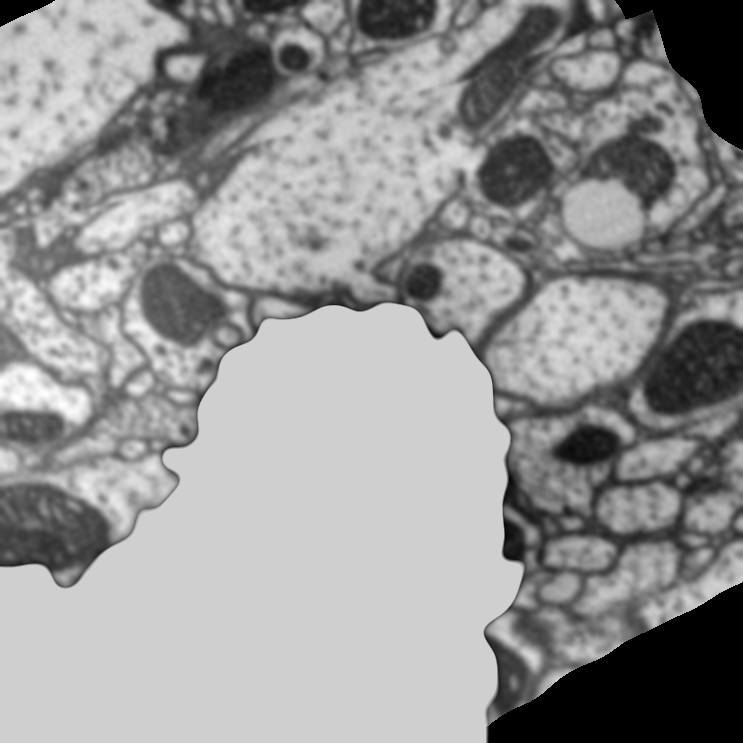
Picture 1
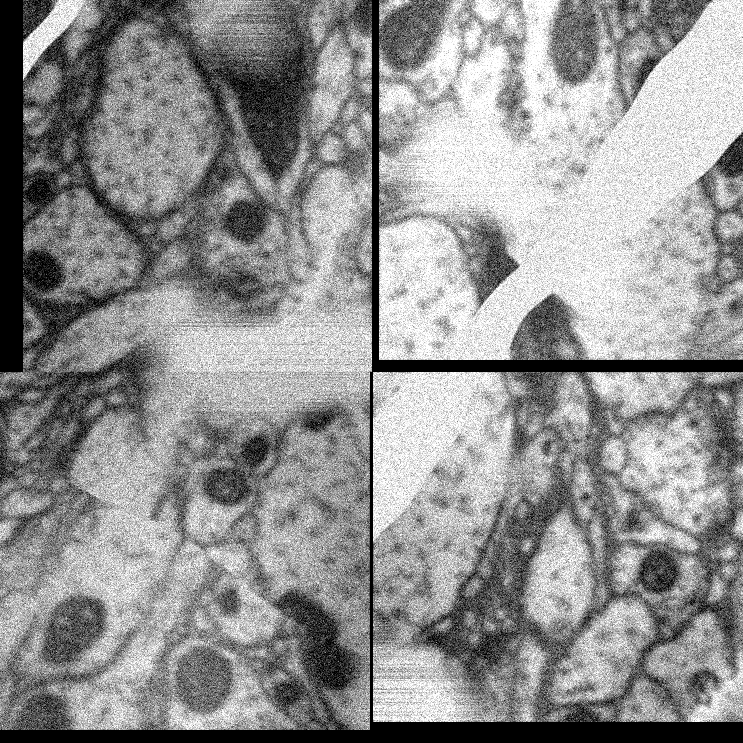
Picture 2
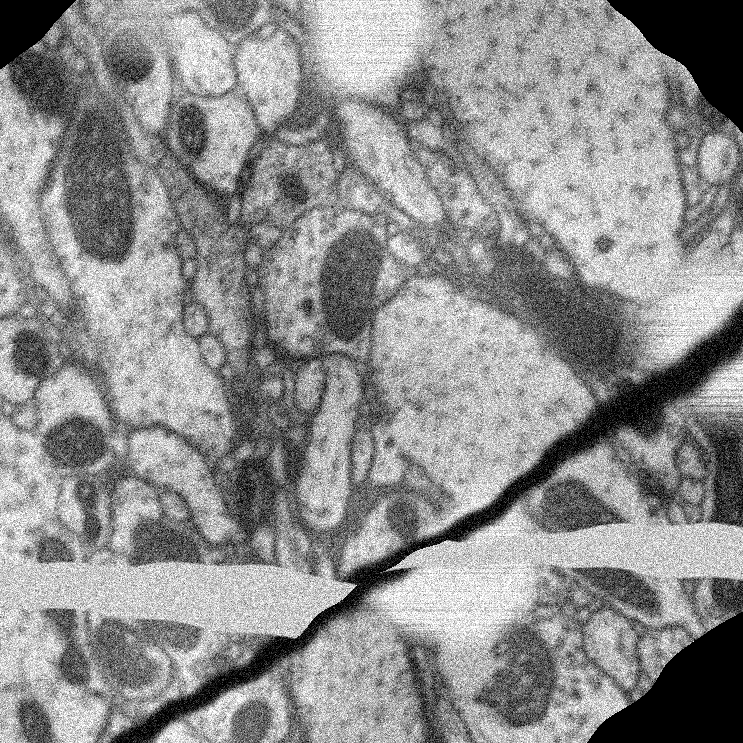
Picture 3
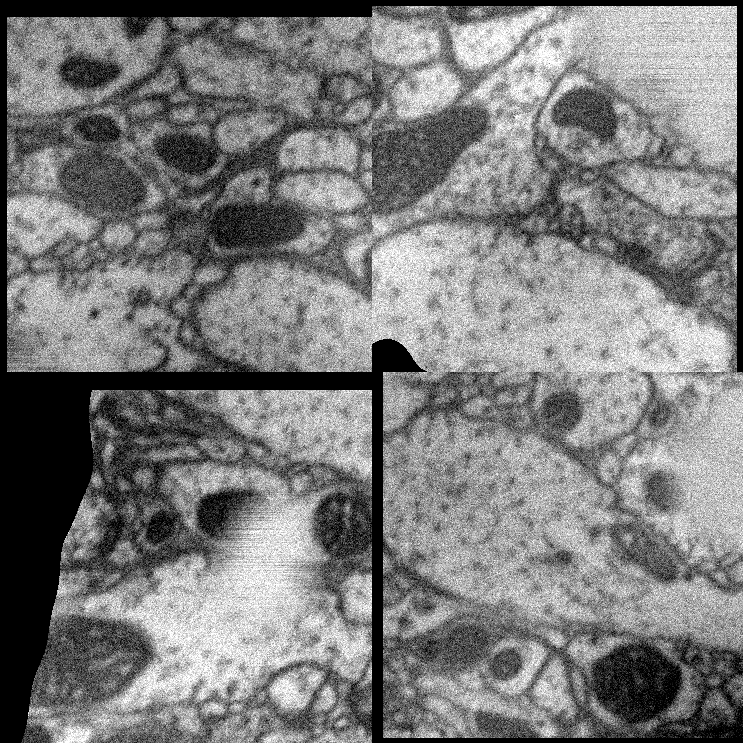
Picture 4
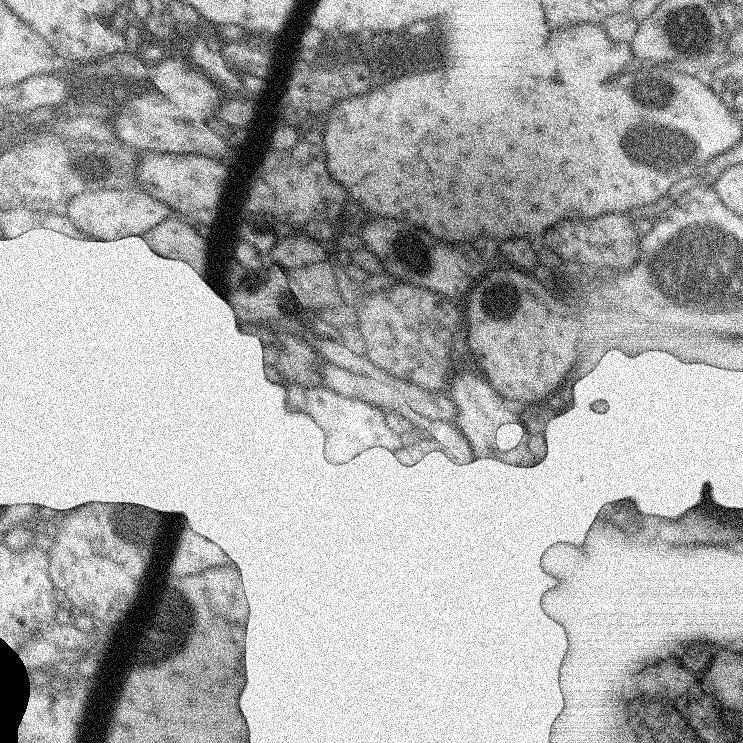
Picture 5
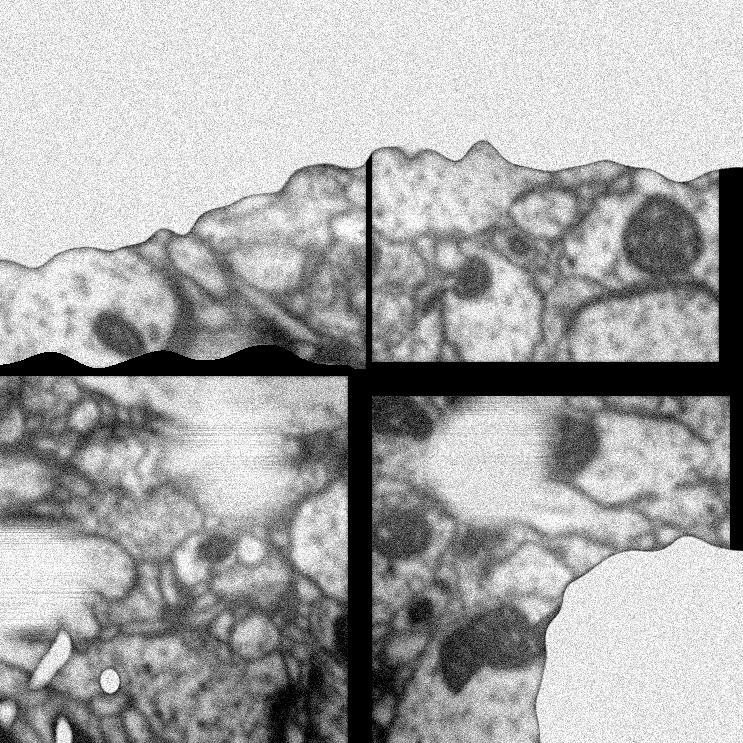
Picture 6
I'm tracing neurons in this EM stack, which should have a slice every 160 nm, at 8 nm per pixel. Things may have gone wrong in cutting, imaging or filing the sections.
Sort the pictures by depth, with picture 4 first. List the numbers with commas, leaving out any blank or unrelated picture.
4, 1, 3, 2, 5, 6

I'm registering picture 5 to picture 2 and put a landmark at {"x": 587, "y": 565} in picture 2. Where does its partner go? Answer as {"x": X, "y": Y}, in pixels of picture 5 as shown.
{"x": 231, "y": 135}

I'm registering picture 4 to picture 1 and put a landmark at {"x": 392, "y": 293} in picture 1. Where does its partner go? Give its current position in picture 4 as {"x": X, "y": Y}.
{"x": 521, "y": 407}

